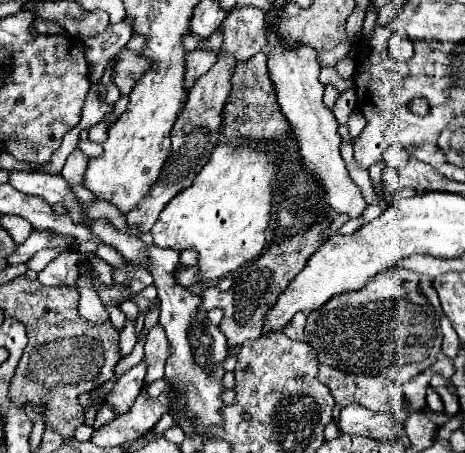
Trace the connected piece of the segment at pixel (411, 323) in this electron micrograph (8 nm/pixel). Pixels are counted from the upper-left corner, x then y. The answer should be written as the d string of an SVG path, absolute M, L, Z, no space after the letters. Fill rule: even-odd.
M390 267L388 271L376 275L364 289L340 293L324 307L312 311L308 315L308 343L318 353L318 361L354 375L384 375L400 385L432 367L442 343L440 317L426 301L426 295L420 291L418 283L418 273L404 267Z

